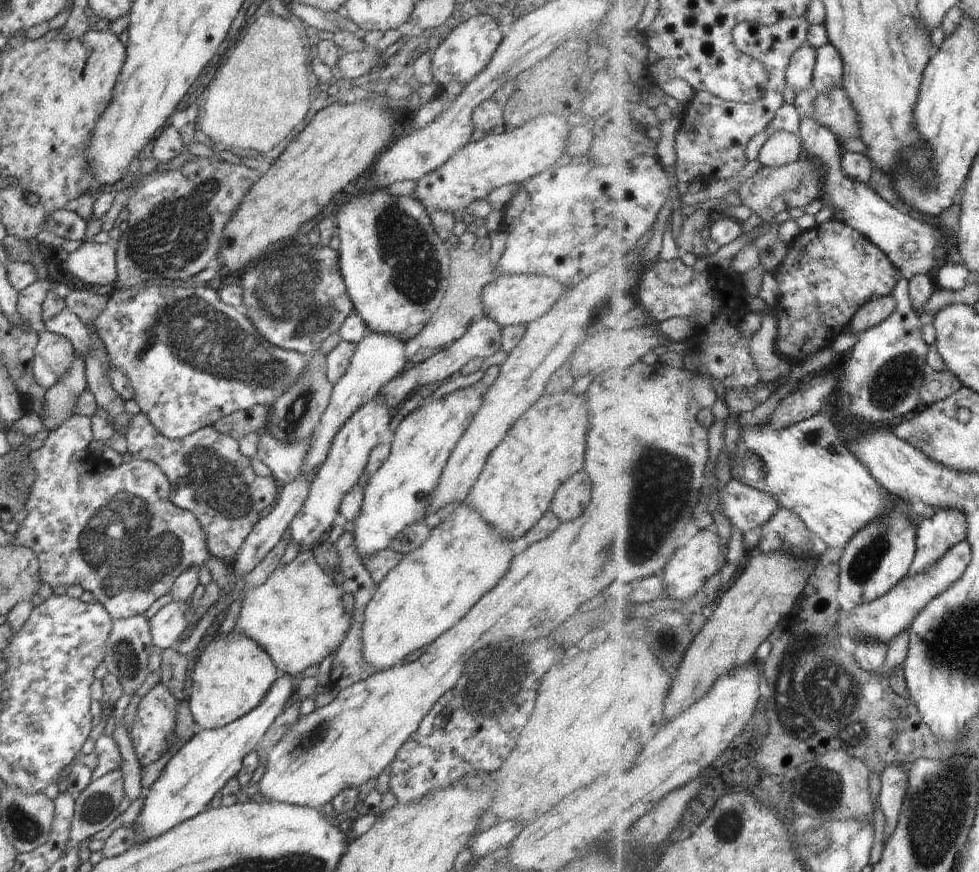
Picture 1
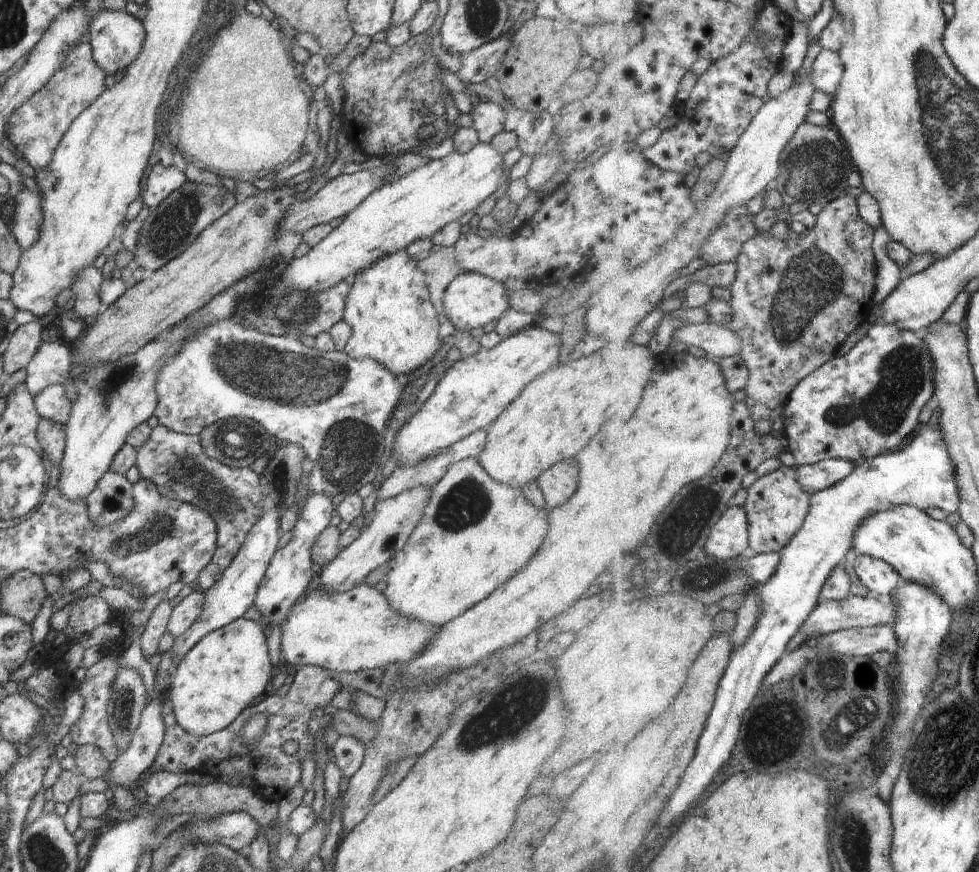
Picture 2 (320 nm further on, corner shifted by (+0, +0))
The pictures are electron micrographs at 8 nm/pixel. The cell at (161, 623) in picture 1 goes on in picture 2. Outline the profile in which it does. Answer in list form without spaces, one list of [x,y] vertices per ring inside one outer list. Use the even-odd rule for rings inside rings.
[[[202,590],[188,594],[176,607],[172,609],[168,621],[167,632],[175,639],[183,635],[192,623],[200,616],[205,601]]]

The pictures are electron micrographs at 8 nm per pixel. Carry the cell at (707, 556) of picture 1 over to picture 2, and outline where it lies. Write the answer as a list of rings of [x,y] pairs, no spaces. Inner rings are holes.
[[[744,506],[730,507],[722,515],[707,542],[706,554],[734,563],[739,556],[752,552],[751,520]]]

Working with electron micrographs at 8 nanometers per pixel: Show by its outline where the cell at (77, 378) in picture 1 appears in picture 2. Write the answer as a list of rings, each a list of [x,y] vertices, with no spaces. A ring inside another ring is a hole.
[[[40,419],[37,426],[37,439],[43,448],[43,458],[48,467],[59,466],[65,447],[64,425]]]

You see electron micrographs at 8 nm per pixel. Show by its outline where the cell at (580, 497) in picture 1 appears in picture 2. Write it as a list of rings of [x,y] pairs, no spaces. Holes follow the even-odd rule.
[[[574,458],[568,462],[560,462],[560,464],[548,468],[544,474],[540,474],[540,478],[536,482],[546,498],[546,504],[550,508],[560,506],[576,492],[578,464]]]

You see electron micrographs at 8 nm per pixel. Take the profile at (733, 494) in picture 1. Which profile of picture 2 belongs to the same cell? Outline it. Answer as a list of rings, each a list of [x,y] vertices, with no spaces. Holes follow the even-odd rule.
[[[826,459],[815,465],[796,468],[799,470],[800,482],[809,493],[814,494],[847,479],[858,468],[858,463],[846,459]]]

